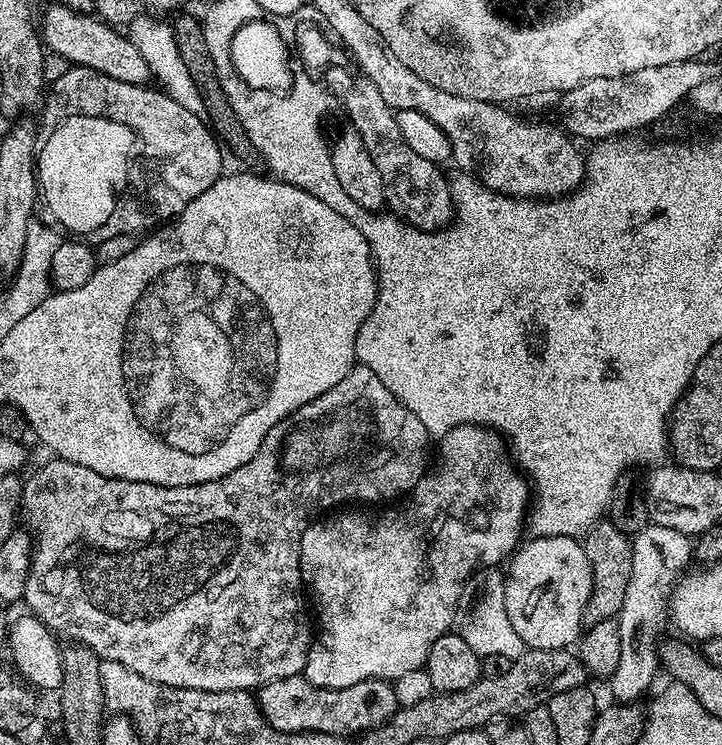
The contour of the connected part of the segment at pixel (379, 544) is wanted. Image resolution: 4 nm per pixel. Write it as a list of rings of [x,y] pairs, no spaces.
[[[463,424],[454,430],[450,430],[445,436],[439,437],[438,444],[440,444],[440,449],[437,452],[435,449],[434,463],[425,471],[424,477],[414,485],[411,492],[399,502],[392,502],[381,507],[379,509],[381,512],[377,516],[359,516],[356,512],[336,510],[323,518],[313,520],[302,534],[300,574],[307,595],[311,599],[313,596],[317,600],[314,616],[318,621],[318,631],[315,633],[311,648],[308,649],[308,661],[302,675],[314,686],[319,688],[345,688],[346,686],[354,686],[354,682],[362,682],[363,680],[393,682],[400,675],[409,673],[410,670],[423,669],[428,663],[432,643],[438,638],[442,638],[444,633],[453,627],[452,619],[456,616],[456,603],[459,602],[460,595],[464,592],[464,583],[479,568],[488,570],[493,566],[503,565],[521,543],[522,535],[520,536],[520,531],[523,528],[525,531],[526,517],[530,512],[530,484],[518,471],[517,465],[506,455],[506,448],[501,437],[491,428],[481,428],[478,424]]]

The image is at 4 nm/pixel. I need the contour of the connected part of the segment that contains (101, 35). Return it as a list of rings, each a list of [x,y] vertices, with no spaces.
[[[59,2],[44,12],[44,17],[38,20],[38,35],[47,51],[62,59],[69,65],[98,70],[118,82],[127,84],[147,85],[153,79],[153,72],[145,58],[138,52],[134,43],[128,40],[123,31],[95,15],[87,12],[75,12],[72,8],[62,6]]]

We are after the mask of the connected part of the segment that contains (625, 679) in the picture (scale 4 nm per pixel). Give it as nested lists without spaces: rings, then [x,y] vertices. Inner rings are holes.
[[[649,523],[631,541],[630,581],[626,586],[622,610],[616,617],[622,641],[621,657],[615,674],[608,680],[613,696],[622,704],[636,702],[660,670],[660,636],[668,624],[667,607],[671,590],[694,556],[694,544],[689,537],[678,530],[653,523]]]

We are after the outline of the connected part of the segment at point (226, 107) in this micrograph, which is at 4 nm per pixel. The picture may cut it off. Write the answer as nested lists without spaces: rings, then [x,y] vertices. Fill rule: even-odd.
[[[177,15],[174,22],[174,29],[177,40],[177,50],[182,56],[182,62],[189,71],[189,77],[193,80],[193,85],[198,86],[198,94],[202,94],[202,102],[206,105],[206,114],[203,119],[212,130],[212,135],[220,141],[226,149],[227,155],[237,160],[237,165],[245,169],[255,169],[255,164],[261,163],[260,152],[250,142],[242,122],[238,122],[238,114],[234,114],[234,106],[230,106],[228,95],[222,90],[218,82],[218,76],[215,74],[214,62],[211,61],[210,52],[206,48],[206,41],[203,38],[203,26],[201,21],[195,16]]]

